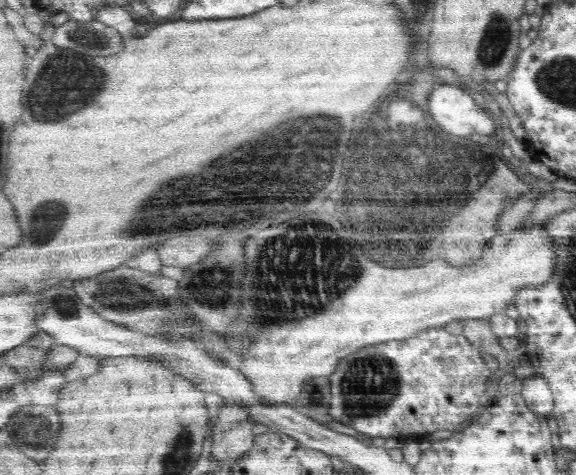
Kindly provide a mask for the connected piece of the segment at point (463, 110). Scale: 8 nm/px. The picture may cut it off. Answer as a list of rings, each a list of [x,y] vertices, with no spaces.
[[[441,85],[429,95],[429,113],[435,123],[457,137],[486,136],[502,123],[494,108],[481,111],[466,89],[453,85]]]

